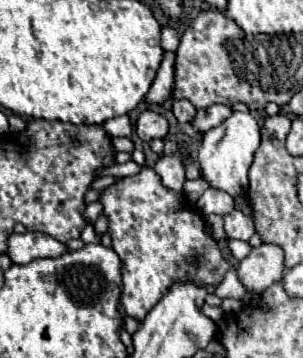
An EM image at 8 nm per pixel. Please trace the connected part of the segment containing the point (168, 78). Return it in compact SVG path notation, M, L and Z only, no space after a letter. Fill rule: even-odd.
M164 52L164 60L160 64L160 70L154 78L154 84L146 96L148 102L164 102L170 98L174 86L174 52Z

